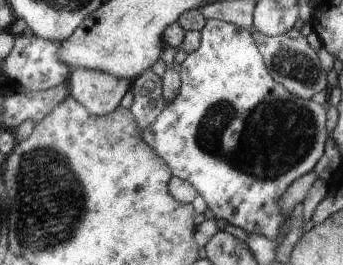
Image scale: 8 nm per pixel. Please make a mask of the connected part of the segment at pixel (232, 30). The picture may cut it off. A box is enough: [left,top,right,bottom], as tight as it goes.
[142,19,327,240]

